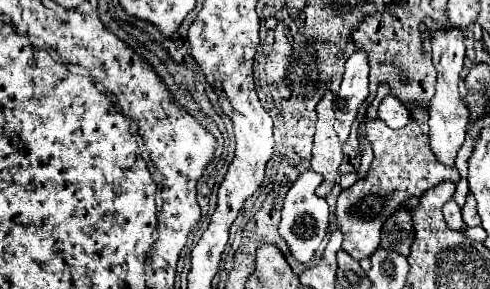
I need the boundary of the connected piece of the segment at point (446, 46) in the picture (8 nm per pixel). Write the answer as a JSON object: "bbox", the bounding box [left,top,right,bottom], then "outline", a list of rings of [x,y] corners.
{"bbox":[429,30,467,164],"outline":[[[437,30],[429,34],[433,46],[433,66],[437,68],[437,92],[429,106],[429,140],[431,150],[445,164],[453,164],[467,132],[467,108],[459,96],[459,74],[465,60],[463,34],[459,30]]]}

